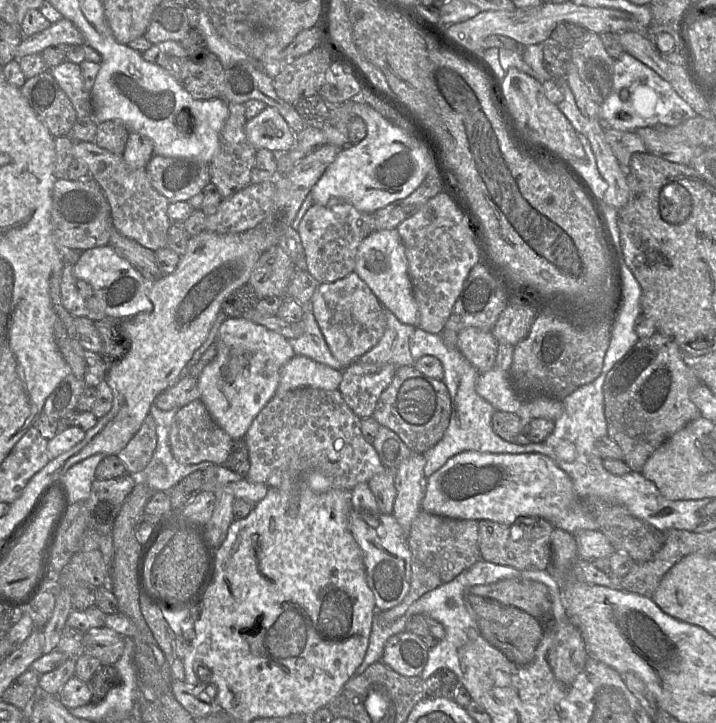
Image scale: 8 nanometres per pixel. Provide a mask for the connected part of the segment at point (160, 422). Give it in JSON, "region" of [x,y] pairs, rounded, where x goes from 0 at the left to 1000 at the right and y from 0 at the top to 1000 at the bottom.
{"region":[[[215,556],[209,563],[209,573],[218,584],[219,615],[204,647],[196,656],[186,658],[193,660],[196,665],[204,667],[214,680],[236,680],[261,657],[300,643],[289,638],[256,643],[243,633],[237,620],[236,596],[247,567],[223,567],[215,560]]]}

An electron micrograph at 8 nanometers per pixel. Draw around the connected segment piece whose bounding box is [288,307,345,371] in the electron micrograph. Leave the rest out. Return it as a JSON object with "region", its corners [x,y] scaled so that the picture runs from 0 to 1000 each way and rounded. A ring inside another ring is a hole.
{"region":[[[432,425],[427,426],[423,434],[422,445],[425,461],[416,467],[402,469],[412,491],[427,492],[468,512],[479,513],[482,508],[464,491]]]}

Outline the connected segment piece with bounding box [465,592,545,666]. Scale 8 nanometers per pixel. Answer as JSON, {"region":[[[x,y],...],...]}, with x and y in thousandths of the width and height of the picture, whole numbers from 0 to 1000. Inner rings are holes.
{"region":[[[655,819],[649,824],[649,830],[659,837],[669,871],[686,892],[722,920],[735,921],[746,913],[750,895],[761,873],[751,856],[722,840],[705,838]]]}

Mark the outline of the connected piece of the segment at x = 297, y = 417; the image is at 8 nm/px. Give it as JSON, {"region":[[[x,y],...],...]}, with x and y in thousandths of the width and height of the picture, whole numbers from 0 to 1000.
{"region":[[[420,535],[398,544],[388,544],[376,555],[376,557],[362,570],[353,581],[349,592],[342,602],[342,610],[348,624],[349,650],[344,663],[353,668],[366,668],[376,675],[390,674],[395,663],[418,657],[427,653],[446,653],[450,657],[465,663],[465,676],[479,676],[490,679],[501,668],[514,668],[514,665],[535,653],[539,647],[524,620],[515,614],[507,604],[504,598],[504,578],[501,578],[483,559],[473,539],[453,539],[440,535]]]}

